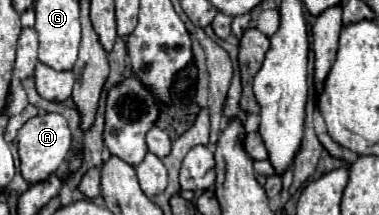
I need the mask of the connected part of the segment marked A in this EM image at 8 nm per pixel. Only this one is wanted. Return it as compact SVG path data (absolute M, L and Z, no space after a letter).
M45 113L31 117L17 133L17 149L19 149L23 179L29 181L31 185L45 181L59 169L59 165L67 159L71 151L71 131L65 117L59 113Z

